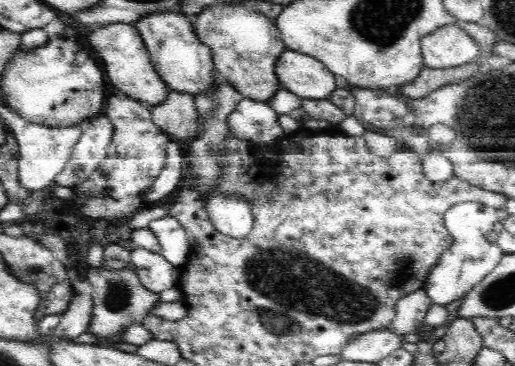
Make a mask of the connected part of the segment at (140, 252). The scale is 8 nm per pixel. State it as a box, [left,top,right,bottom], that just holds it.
[130,246,179,293]

